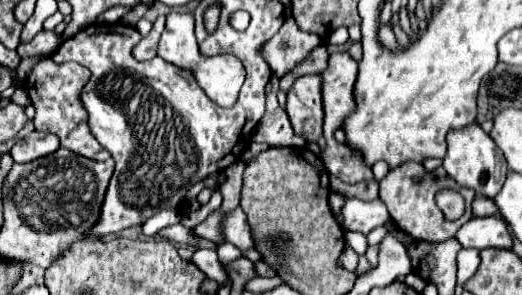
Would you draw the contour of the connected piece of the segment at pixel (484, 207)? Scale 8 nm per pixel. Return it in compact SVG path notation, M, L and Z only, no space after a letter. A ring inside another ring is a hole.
M475 200L473 202L473 216L489 216L489 214L497 214L497 206L493 204L493 200Z

